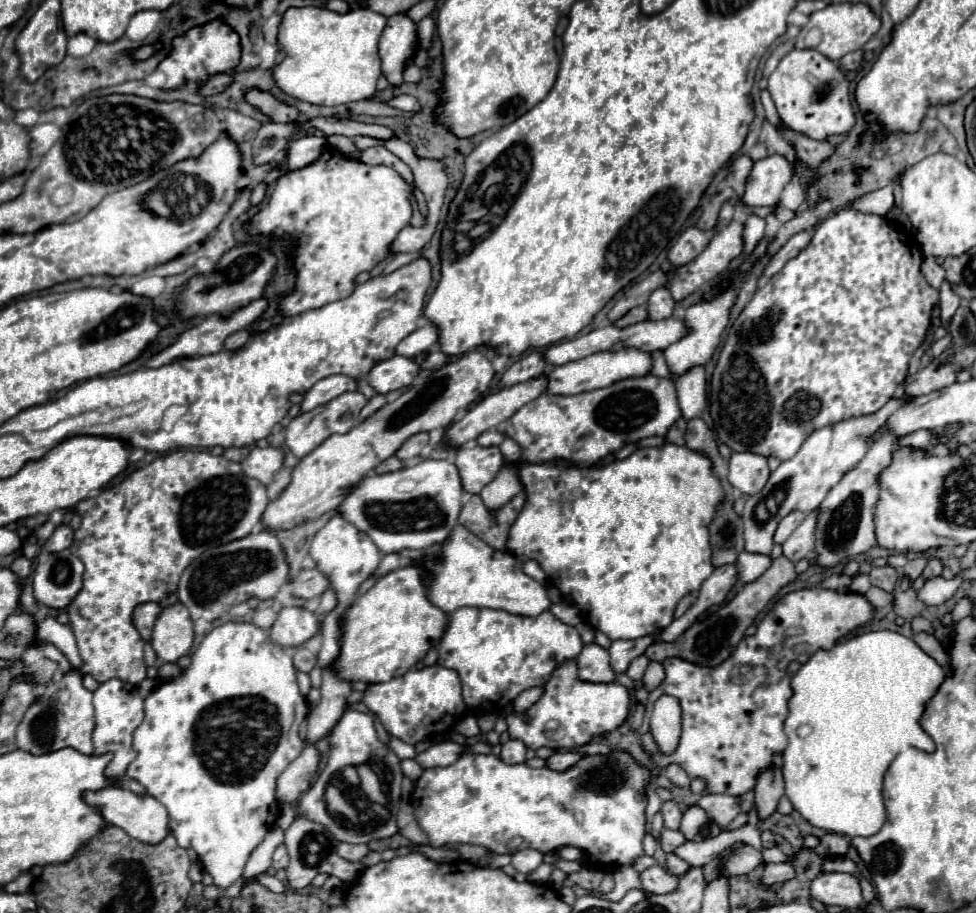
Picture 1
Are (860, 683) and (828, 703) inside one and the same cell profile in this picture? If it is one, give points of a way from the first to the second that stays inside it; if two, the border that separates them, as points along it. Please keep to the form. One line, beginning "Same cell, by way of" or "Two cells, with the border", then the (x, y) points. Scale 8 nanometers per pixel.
Same cell, by way of (848, 697)

